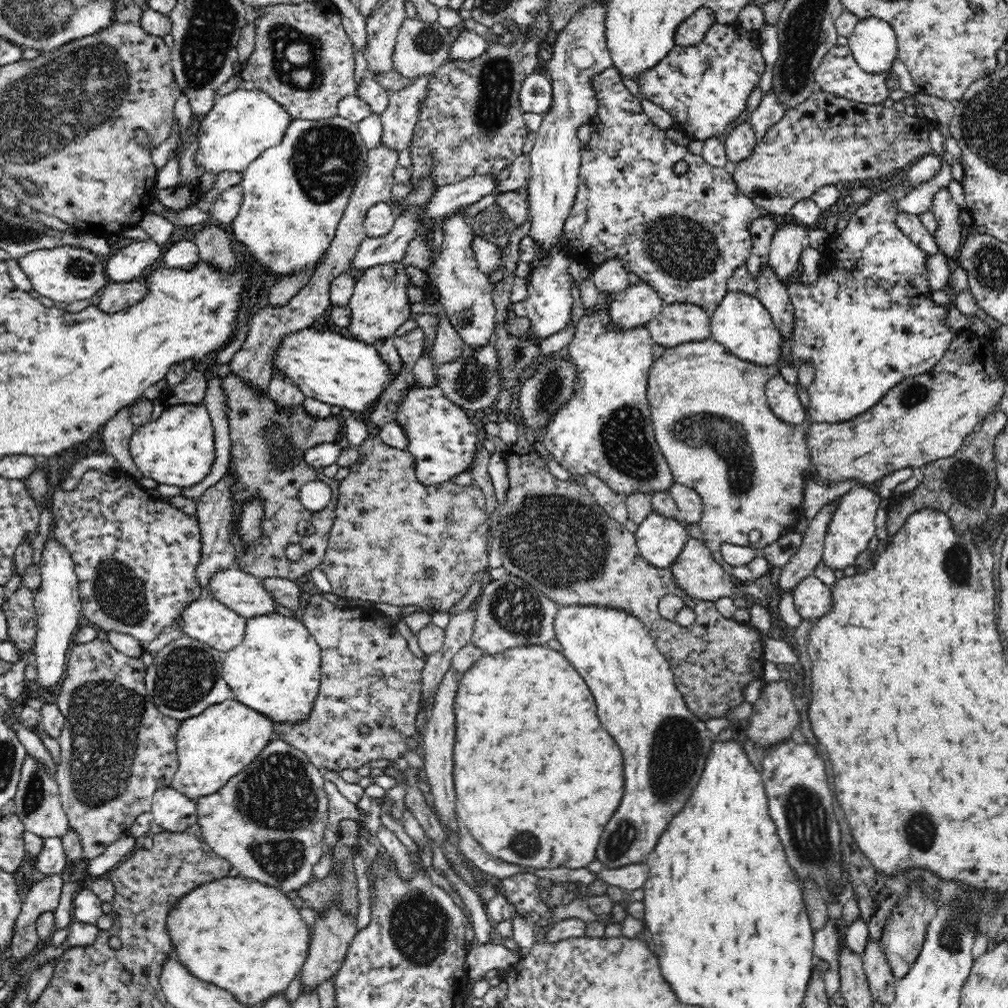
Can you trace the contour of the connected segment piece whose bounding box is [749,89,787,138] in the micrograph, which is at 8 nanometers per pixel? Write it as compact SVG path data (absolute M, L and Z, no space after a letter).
M774 89L764 93L756 109L750 113L749 120L752 127L756 129L756 137L764 136L770 126L776 124L784 116L786 109Z

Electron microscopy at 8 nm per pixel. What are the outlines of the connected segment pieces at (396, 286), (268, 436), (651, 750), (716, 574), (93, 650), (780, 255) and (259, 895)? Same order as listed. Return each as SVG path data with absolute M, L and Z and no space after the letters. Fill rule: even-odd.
M402 261L370 268L356 277L354 293L348 305L352 309L352 322L348 327L354 337L368 343L377 338L393 337L394 331L410 318L412 304L408 291L412 286L407 266Z
M232 371L221 378L221 387L231 440L227 474L233 476L229 489L234 504L229 522L229 541L234 547L235 566L260 580L276 577L298 580L323 561L338 500L337 483L327 480L321 469L310 467L304 459L304 452L318 444L337 443L343 434L343 420L337 415L318 419L306 411L303 403L284 409L268 391L252 387ZM314 480L325 481L332 485L334 491L333 502L320 512L306 510L299 500L302 486ZM255 499L262 501L261 533L255 543L248 545L240 533L240 512ZM290 542L298 542L303 547L303 557L298 562L290 561L284 555L284 548Z
M557 603L557 607L558 612L553 620L555 638L562 646L563 655L580 672L590 692L594 694L598 716L604 728L614 736L614 740L618 740L624 754L626 792L618 814L614 814L614 818L606 826L602 844L598 848L598 858L608 869L644 863L646 854L651 854L654 850L660 834L666 831L670 818L674 812L678 812L678 808L682 808L682 802L690 794L690 788L698 782L706 764L704 760L710 754L713 736L706 729L705 723L686 707L669 661L656 646L648 627L634 613L582 604Z
M692 537L684 545L682 552L669 566L676 586L690 598L715 602L734 592L734 584L725 568L713 557L711 550L699 539Z
M95 638L87 643L73 644L69 649L66 664L66 678L62 680L60 692L58 694L57 706L65 719L64 727L59 737L60 744L60 764L58 764L55 774L55 780L60 789L60 798L62 806L66 811L66 816L70 827L74 827L81 835L82 845L84 848L84 858L93 859L100 854L104 854L106 850L118 840L131 837L130 827L133 825L135 818L140 813L150 812L153 803L154 793L158 789L168 788L172 785L174 776L178 771L177 760L177 733L181 723L174 719L170 719L154 705L145 690L146 669L142 663L141 657L130 657L122 652L114 649L114 647L106 640Z
M793 222L778 225L771 242L769 264L783 282L792 281L800 273L800 256L811 247L810 242L809 228L804 224Z
M238 876L198 886L186 894L168 916L168 933L176 950L178 960L194 976L204 982L222 986L236 995L240 1003L253 1006L283 993L299 976L309 954L310 927L300 915L300 903L288 897L279 888L258 880Z

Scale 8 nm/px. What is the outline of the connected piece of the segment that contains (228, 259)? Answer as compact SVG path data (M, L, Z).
M204 225L195 234L194 243L197 244L199 256L205 262L232 272L236 266L235 238L228 227L223 225Z

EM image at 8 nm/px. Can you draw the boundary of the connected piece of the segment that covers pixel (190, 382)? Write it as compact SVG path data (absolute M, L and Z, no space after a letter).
M190 372L174 387L168 388L162 396L166 406L178 406L178 404L201 404L206 396L208 388L208 375L202 372Z

